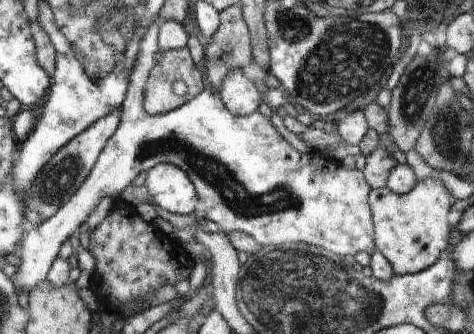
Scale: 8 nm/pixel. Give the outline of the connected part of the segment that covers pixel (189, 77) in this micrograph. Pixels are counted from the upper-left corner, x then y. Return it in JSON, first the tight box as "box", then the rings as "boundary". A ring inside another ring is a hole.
{"box":[144,47,207,116],"boundary":[[[187,47],[161,50],[159,49],[160,57],[155,67],[150,73],[147,89],[144,92],[144,105],[147,113],[150,115],[160,116],[169,112],[175,112],[181,109],[181,106],[187,100],[191,101],[198,93],[205,91],[207,81],[204,71],[197,68],[191,59],[191,53]],[[177,80],[183,80],[186,83],[188,92],[185,96],[177,96],[173,92],[173,83]]]}

